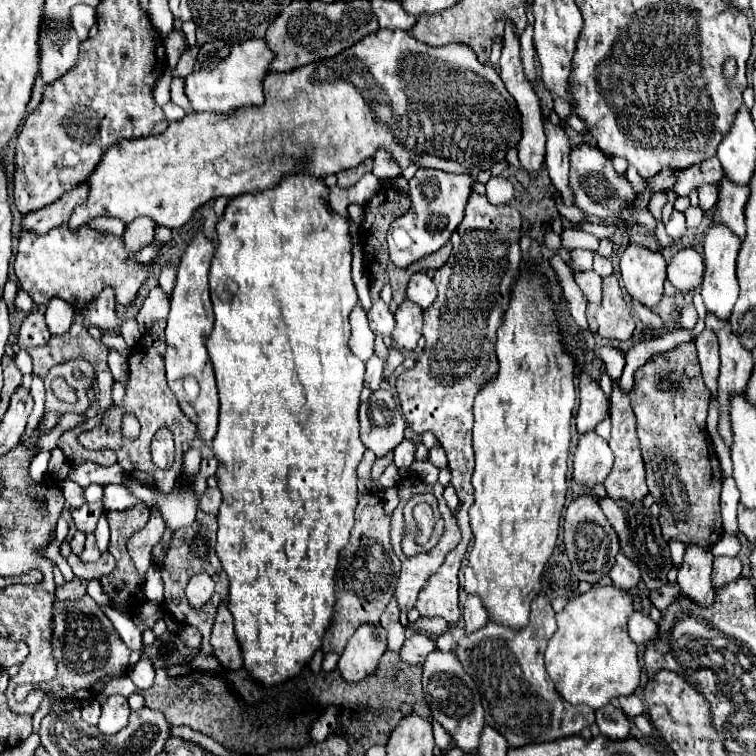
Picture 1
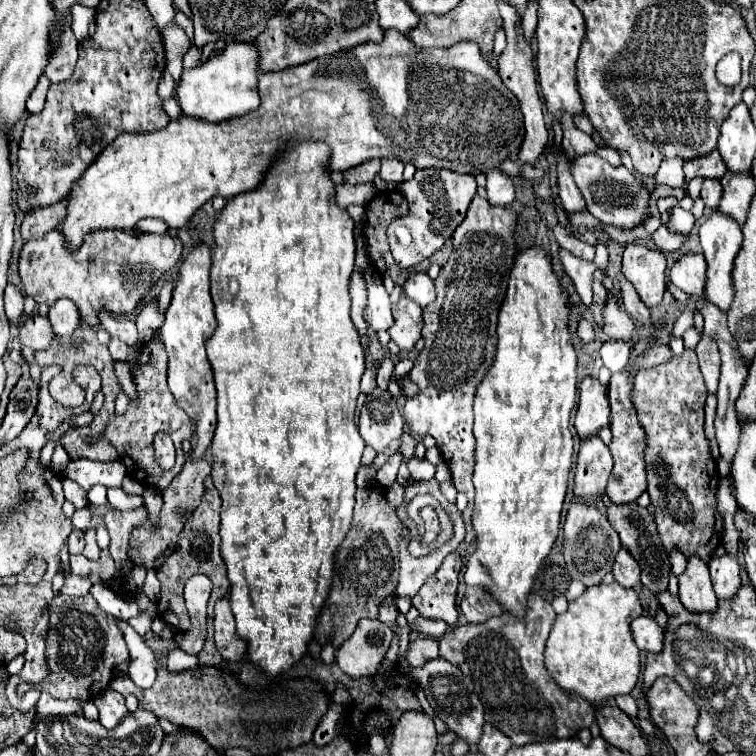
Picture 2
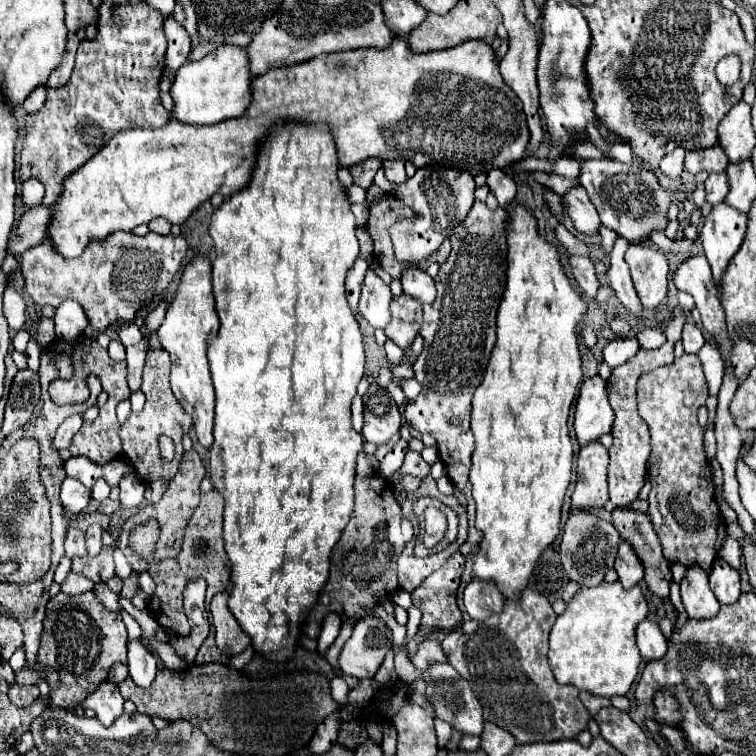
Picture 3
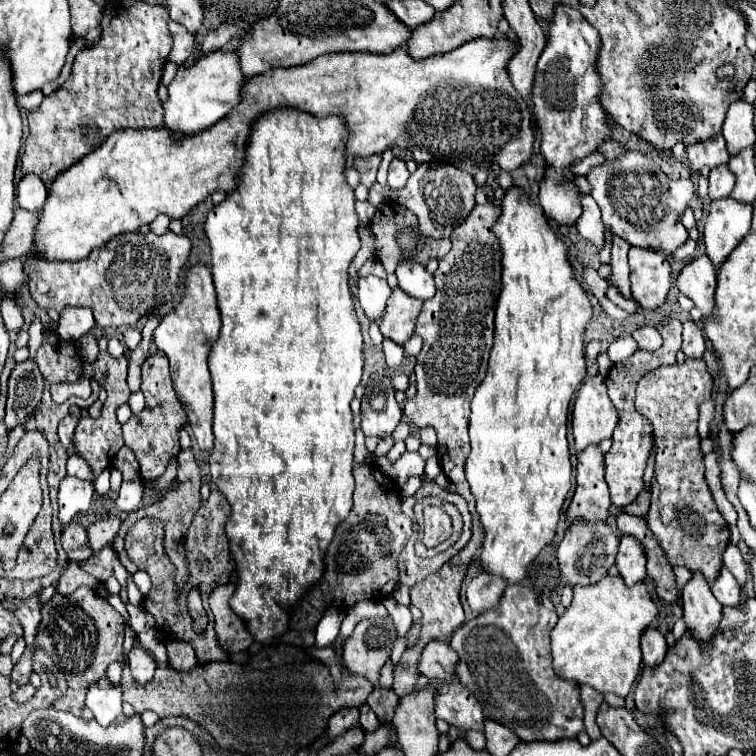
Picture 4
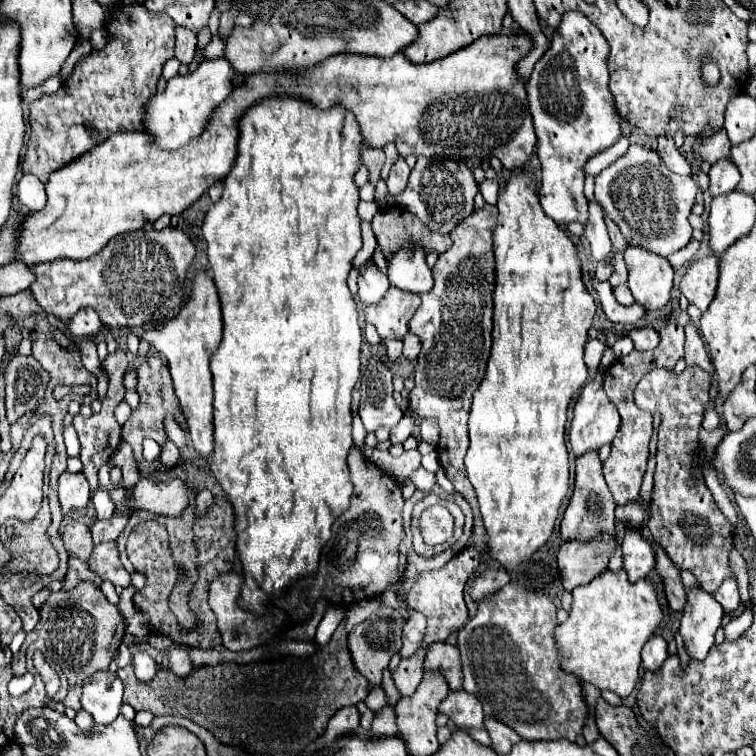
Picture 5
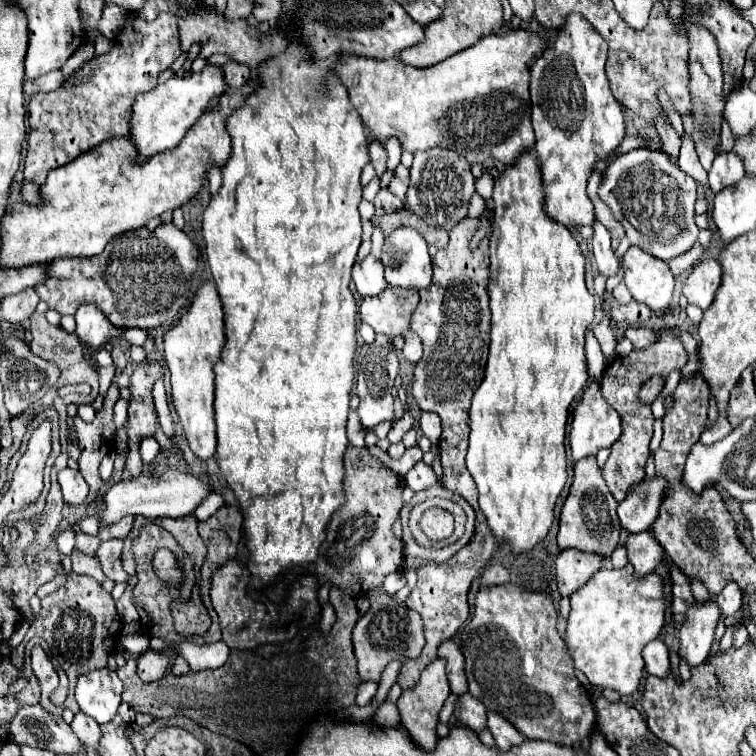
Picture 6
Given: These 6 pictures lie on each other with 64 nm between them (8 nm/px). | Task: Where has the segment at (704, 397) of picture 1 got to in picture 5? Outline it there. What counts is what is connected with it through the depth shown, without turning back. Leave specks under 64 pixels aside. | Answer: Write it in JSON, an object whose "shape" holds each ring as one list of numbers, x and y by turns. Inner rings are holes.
{"shape":[[686,366,682,374,674,374,674,370,666,368,656,368,638,382,634,398,638,408,660,416,652,512,646,524,648,532,680,570,690,570,700,586,714,594,722,580,732,576,728,554,734,542,732,524,718,510,712,492,702,480,700,468,694,464,700,446,698,430,704,418,704,406,710,400,710,382,712,376,700,366]]}

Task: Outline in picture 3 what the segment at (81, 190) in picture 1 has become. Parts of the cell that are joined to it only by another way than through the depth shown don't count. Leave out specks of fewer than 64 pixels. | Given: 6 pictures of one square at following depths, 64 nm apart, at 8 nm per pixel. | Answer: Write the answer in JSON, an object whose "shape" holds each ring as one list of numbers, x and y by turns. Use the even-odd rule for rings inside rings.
{"shape":[[36,206,24,212,24,216,18,222,18,228,12,232,8,254,14,254,16,258,20,258,24,250,32,248,32,244,44,242,48,238,50,222,52,222,52,208]]}

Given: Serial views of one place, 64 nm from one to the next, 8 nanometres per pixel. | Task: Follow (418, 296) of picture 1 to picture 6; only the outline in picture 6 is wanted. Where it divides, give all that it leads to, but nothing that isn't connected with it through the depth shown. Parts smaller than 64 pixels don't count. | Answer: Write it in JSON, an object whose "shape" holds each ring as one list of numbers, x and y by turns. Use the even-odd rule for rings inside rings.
{"shape":[[408,226,396,228,384,242,382,264,390,286,424,290,432,284,432,262,424,238]]}

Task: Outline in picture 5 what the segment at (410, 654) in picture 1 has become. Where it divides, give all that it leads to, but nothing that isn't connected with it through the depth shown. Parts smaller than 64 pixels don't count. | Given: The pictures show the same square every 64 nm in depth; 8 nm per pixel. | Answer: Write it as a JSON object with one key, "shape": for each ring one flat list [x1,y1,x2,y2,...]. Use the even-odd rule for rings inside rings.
{"shape":[[434,642,428,646,426,660,424,660,424,672,440,672,450,690,462,688,462,668,460,668,460,652,450,642]]}

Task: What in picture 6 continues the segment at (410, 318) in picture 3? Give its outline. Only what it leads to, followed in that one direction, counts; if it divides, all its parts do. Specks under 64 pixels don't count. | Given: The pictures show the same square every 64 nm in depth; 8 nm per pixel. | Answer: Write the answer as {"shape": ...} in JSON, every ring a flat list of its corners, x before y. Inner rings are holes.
{"shape":[[388,286,380,296,368,298,360,306,362,322,388,338,402,336,410,328,410,316,420,302,418,290]]}

